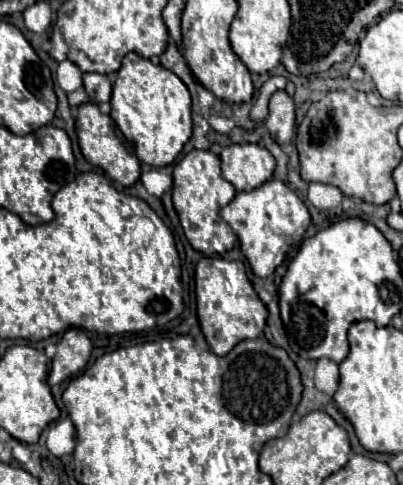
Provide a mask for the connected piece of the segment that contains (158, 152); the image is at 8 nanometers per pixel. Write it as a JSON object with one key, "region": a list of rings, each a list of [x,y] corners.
{"region":[[[129,52],[117,72],[111,98],[111,118],[127,140],[135,144],[135,154],[149,166],[167,166],[183,150],[192,136],[192,101],[187,86],[167,68]]]}

